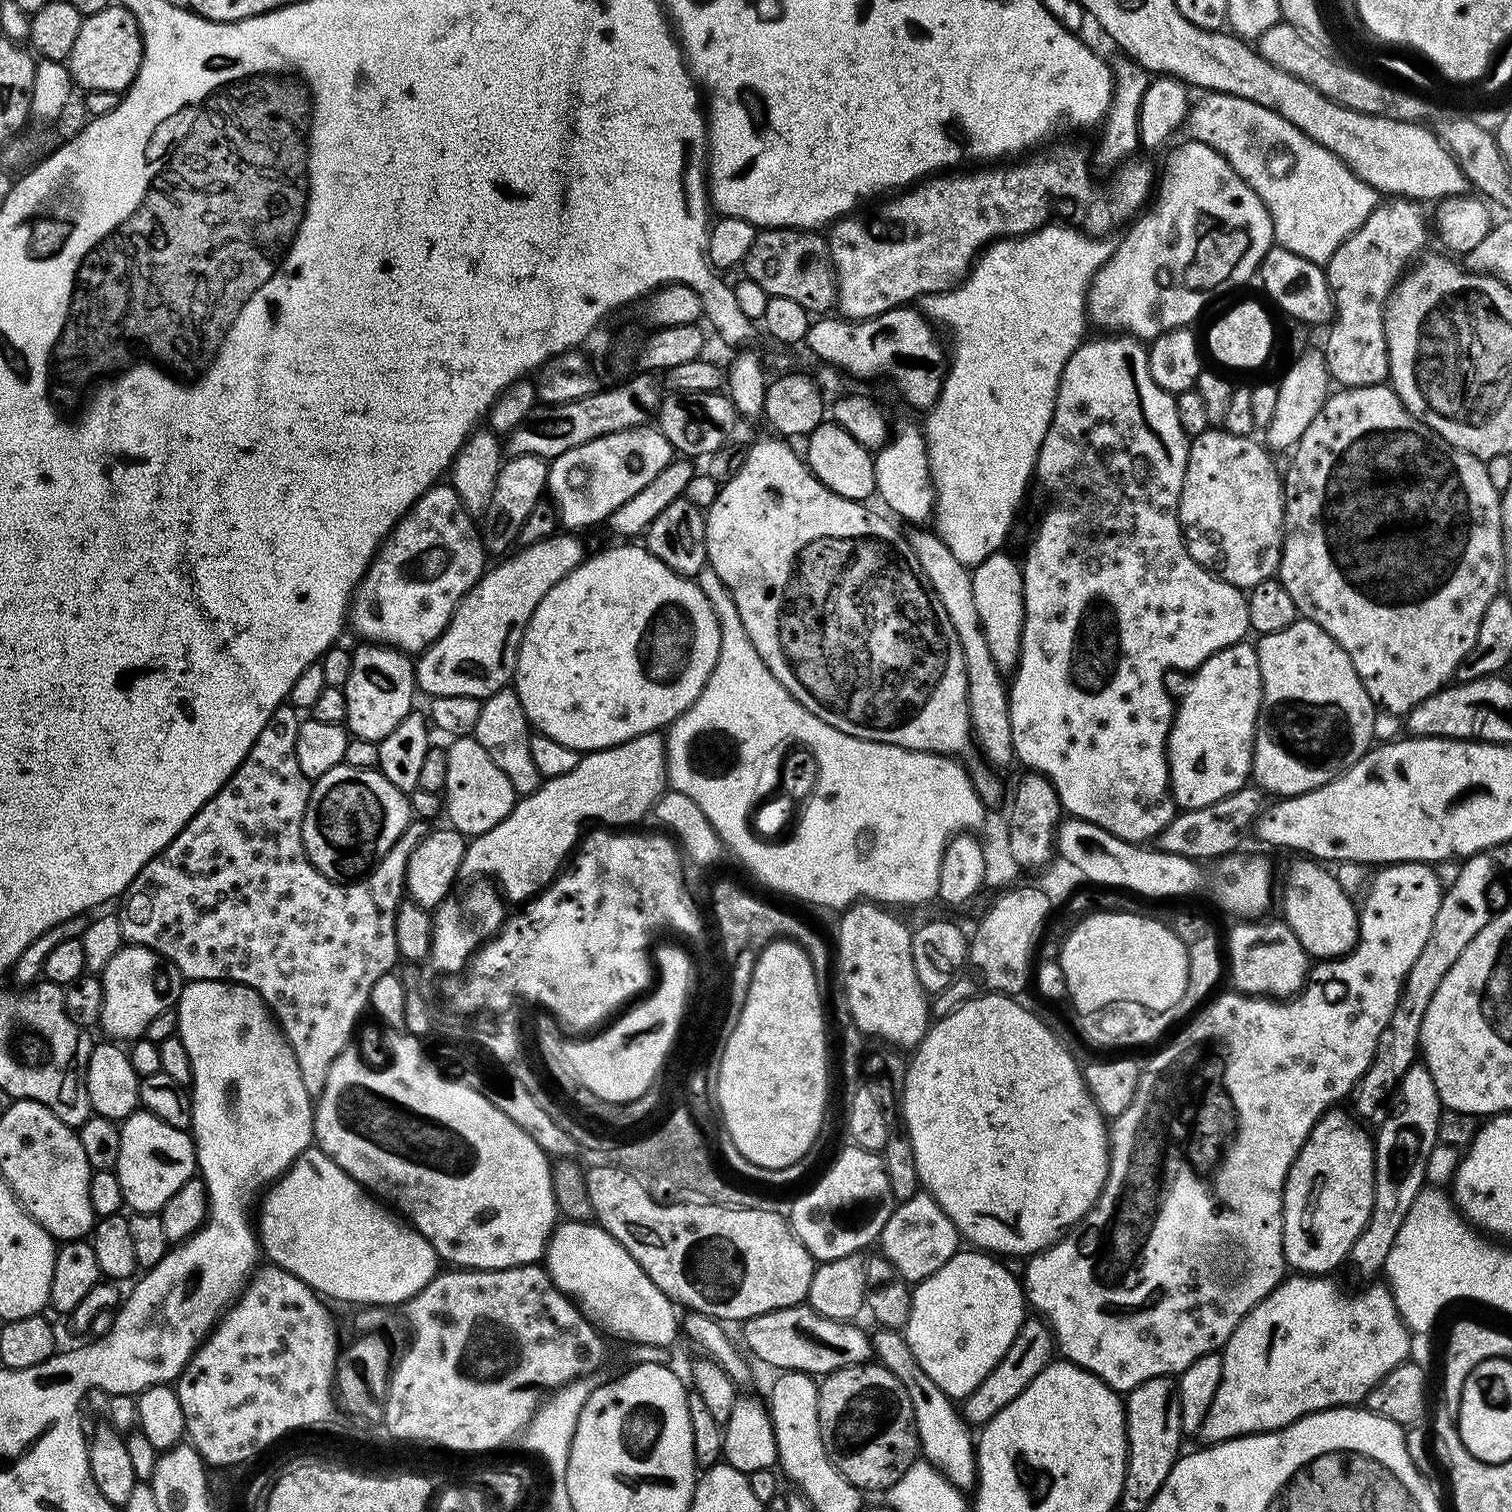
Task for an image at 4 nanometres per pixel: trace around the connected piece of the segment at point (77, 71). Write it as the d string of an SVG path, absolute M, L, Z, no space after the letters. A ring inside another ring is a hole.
M112 2L108 7L84 16L74 50L70 50L66 63L77 89L123 94L136 81L143 58L144 38L134 14L128 8L121 8L119 3Z

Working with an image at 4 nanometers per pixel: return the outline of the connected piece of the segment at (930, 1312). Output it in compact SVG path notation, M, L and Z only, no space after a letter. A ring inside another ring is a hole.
M980 1250L964 1251L957 1251L933 1276L919 1281L912 1288L912 1305L906 1329L906 1339L914 1358L918 1358L918 1366L922 1366L937 1386L953 1398L965 1398L995 1370L1026 1317L1026 1297L1021 1281L1011 1276L995 1255Z

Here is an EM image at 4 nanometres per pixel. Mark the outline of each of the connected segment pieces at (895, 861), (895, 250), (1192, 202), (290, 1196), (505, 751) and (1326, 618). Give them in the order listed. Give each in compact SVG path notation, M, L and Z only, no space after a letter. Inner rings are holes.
M706 566L694 579L697 584L707 586L708 601L718 620L720 649L718 650L718 662L714 662L714 670L702 690L702 694L698 694L696 701L666 729L666 780L671 791L681 792L686 794L686 798L691 798L698 806L698 810L702 810L702 814L706 814L706 818L712 823L712 829L720 835L720 841L724 844L725 849L729 853L733 852L752 871L754 879L761 880L766 887L773 888L774 891L781 892L784 896L793 896L796 900L805 900L806 903L817 904L820 908L837 908L837 910L843 910L863 900L875 902L881 906L924 904L927 900L935 901L938 890L938 866L942 866L942 854L946 850L949 840L965 830L976 830L972 828L978 827L984 820L986 805L976 793L973 777L968 777L968 772L960 765L959 759L940 756L937 752L915 752L893 744L859 740L857 736L842 734L842 730L834 730L834 726L830 726L826 722L822 722L822 718L810 714L810 710L806 710L806 706L802 706L802 702L795 700L790 694L790 690L786 690L786 686L782 686L782 682L778 682L778 678L774 678L774 674L770 674L766 662L762 662L762 654L758 654L758 650L754 650L754 646L742 626L742 614L738 614L738 606L734 606L734 598L720 583L715 570ZM780 736L800 736L800 740L808 740L808 744L812 744L812 748L816 748L816 756L820 756L820 788L816 788L816 800L812 800L812 808L808 808L808 816L802 818L804 824L794 824L794 834L789 840L784 840L781 844L768 844L761 839L756 844L748 844L748 836L753 831L748 824L750 817L744 813L744 796L748 796L748 780L756 780L756 764L760 764L760 756L764 756L764 752L768 752L768 748L772 748L772 744L776 744L776 740L780 740Z
M1055 144L1051 145L1052 152L1036 150L1003 166L980 166L977 167L980 168L977 172L956 170L951 174L933 175L885 199L880 213L869 224L859 220L859 215L856 214L835 221L827 229L826 239L828 253L832 255L832 265L836 271L835 307L840 308L839 315L850 320L868 320L891 308L907 305L912 299L915 301L934 292L946 292L968 275L977 255L989 244L1010 236L1024 236L1037 228L1043 228L1053 219L1052 212L1064 212L1067 208L1073 208L1080 215L1079 223L1083 231L1089 236L1100 238L1108 234L1104 232L1110 231L1116 220L1124 220L1132 215L1135 217L1145 207L1154 188L1150 165L1143 164L1140 158L1121 163L1118 168L1120 177L1116 180L1111 200L1106 193L1092 189L1087 154L1072 144Z
M1191 138L1185 140L1185 144L1178 145L1177 148L1169 154L1168 161L1164 164L1164 177L1162 177L1161 180L1159 177L1158 191L1155 193L1155 196L1157 195L1156 201L1154 201L1155 196L1151 201L1151 204L1153 203L1152 209L1150 209L1150 204L1147 211L1135 221L1137 224L1125 234L1124 241L1122 241L1120 245L1117 243L1115 247L1113 247L1112 256L1096 271L1096 277L1093 278L1092 285L1088 288L1088 318L1093 325L1097 324L1100 330L1115 330L1120 334L1135 336L1136 339L1141 342L1151 342L1155 340L1156 337L1161 336L1163 332L1169 332L1175 328L1183 328L1191 325L1193 323L1191 320L1194 319L1215 296L1220 296L1223 292L1228 292L1231 288L1236 288L1239 284L1246 283L1251 276L1253 279L1260 271L1262 258L1274 246L1272 219L1268 213L1268 208L1257 198L1251 186L1229 166L1226 162L1226 158L1222 158L1222 154L1218 154L1210 146L1206 146L1197 140Z
M318 1146L305 1150L271 1185L270 1191L259 1201L259 1208L258 1239L263 1255L269 1256L275 1267L302 1278L302 1282L329 1301L345 1300L348 1304L360 1304L356 1306L400 1306L417 1296L438 1275L438 1257L428 1239L395 1211L385 1207L353 1176L340 1169Z
M509 686L498 690L480 705L478 726L475 733L478 746L490 754L490 759L502 774L506 774L510 786L514 786L517 797L523 798L539 790L542 777L538 774L538 766L534 766L534 758L530 755L530 738L533 733L526 714L522 710L522 702L518 702L515 687Z
M1387 383L1336 391L1324 401L1314 422L1306 426L1306 434L1302 434L1291 453L1293 456L1288 464L1288 472L1286 468L1282 476L1284 544L1280 548L1278 579L1282 586L1286 586L1290 598L1294 598L1297 613L1303 619L1322 626L1322 630L1326 630L1326 634L1330 634L1330 638L1334 638L1334 642L1346 650L1362 686L1366 686L1366 694L1370 694L1377 709L1381 713L1393 712L1403 717L1455 677L1456 667L1476 645L1486 606L1490 606L1495 596L1501 595L1500 583L1504 580L1506 567L1502 493L1496 489L1494 482L1490 482L1485 461L1458 450L1443 440L1433 428L1426 426L1416 416L1411 416L1396 391Z

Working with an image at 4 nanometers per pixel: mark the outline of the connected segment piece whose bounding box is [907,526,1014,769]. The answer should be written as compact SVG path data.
M916 526L907 533L908 545L918 558L918 566L926 574L938 602L942 602L942 610L946 610L946 618L950 618L950 626L954 626L954 634L958 634L958 646L962 646L962 658L966 670L966 698L970 710L972 735L975 743L993 760L997 769L1013 763L1012 731L1010 730L1010 710L1008 709L1008 684L998 666L994 666L994 658L990 655L990 646L986 643L986 634L982 634L978 622L978 609L974 606L974 586L969 565L958 562L946 542L935 531L927 527Z

